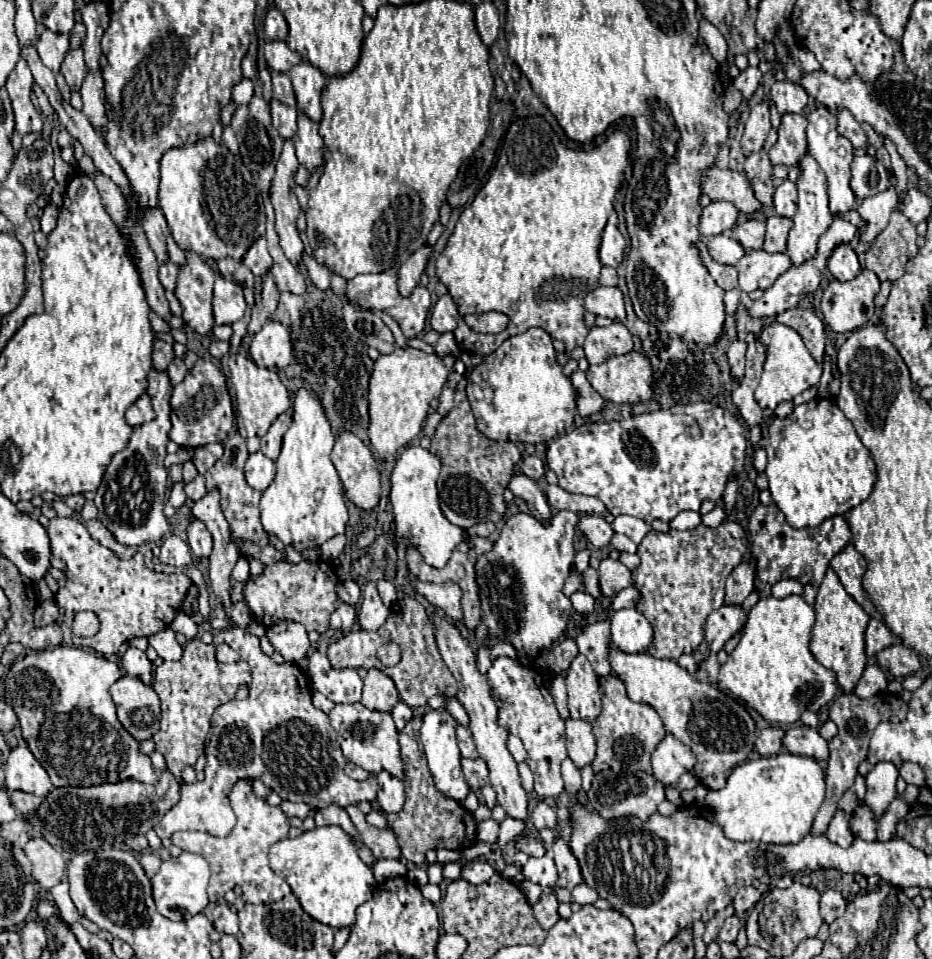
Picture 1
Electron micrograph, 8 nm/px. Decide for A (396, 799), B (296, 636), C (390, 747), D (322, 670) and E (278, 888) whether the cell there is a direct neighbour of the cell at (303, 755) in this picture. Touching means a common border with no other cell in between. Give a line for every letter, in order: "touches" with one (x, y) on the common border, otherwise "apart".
A: touches (377, 787)
B: touches (290, 661)
C: touches (334, 731)
D: touches (309, 681)
E: touches (231, 807)

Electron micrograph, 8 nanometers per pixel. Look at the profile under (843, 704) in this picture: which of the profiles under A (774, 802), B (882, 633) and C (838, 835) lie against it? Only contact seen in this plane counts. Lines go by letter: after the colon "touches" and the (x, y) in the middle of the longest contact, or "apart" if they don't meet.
A: touches (822, 801)
B: apart
C: touches (830, 821)

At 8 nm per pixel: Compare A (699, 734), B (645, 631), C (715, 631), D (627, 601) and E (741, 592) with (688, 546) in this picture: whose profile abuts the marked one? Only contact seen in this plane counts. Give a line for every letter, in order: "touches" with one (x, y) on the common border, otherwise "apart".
A: touches (660, 657)
B: touches (650, 625)
C: touches (707, 617)
D: touches (639, 592)
E: touches (726, 580)

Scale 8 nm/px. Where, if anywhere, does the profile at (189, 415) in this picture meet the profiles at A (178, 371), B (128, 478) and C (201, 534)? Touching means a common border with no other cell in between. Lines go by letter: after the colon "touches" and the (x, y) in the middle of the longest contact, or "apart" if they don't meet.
A: touches (182, 379)
B: touches (169, 415)
C: apart

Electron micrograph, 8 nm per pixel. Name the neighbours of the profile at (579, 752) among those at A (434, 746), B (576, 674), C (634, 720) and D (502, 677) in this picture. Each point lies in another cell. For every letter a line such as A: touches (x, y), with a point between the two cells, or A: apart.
A: apart
B: touches (580, 720)
C: touches (595, 743)
D: touches (565, 739)

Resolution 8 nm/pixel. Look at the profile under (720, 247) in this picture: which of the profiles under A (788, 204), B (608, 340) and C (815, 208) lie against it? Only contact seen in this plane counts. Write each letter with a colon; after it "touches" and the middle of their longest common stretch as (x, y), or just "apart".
A: apart
B: apart
C: apart

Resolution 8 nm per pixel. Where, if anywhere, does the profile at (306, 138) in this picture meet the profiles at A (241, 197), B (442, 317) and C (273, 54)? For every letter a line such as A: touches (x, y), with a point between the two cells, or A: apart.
A: apart
B: apart
C: apart

